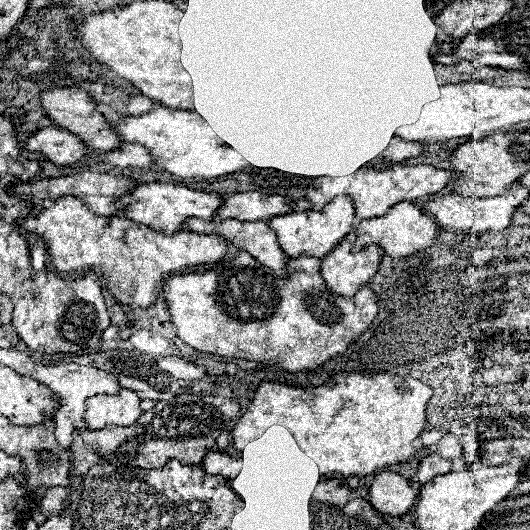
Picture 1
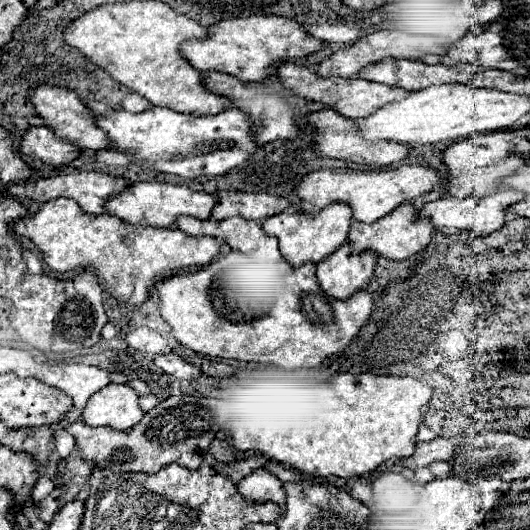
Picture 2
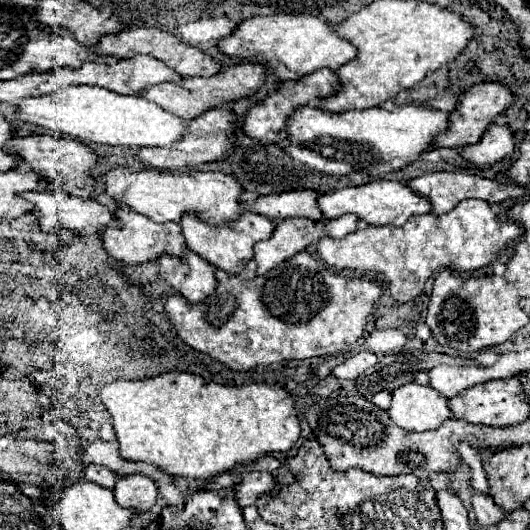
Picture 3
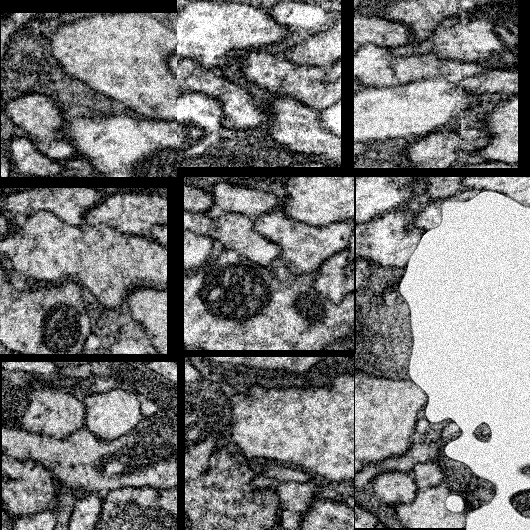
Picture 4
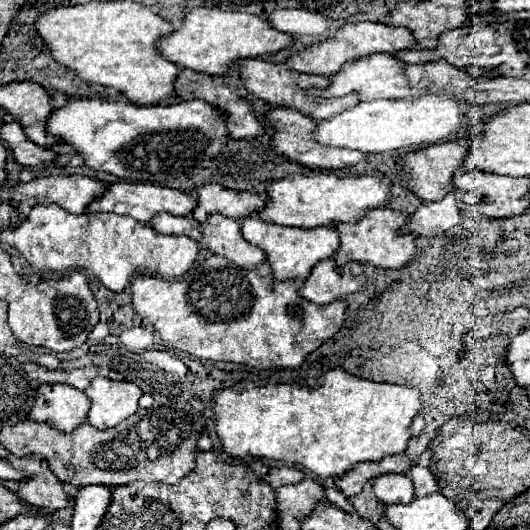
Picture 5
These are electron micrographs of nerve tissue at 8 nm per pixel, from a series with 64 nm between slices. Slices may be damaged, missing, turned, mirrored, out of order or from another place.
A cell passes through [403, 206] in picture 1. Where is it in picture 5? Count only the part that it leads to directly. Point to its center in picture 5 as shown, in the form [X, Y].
[380, 239]

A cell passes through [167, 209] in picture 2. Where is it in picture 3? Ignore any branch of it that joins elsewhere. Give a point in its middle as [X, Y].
[390, 203]

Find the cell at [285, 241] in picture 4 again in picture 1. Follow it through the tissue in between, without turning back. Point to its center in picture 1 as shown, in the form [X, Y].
[313, 233]

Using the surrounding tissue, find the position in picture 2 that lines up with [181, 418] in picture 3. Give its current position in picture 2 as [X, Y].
[348, 418]

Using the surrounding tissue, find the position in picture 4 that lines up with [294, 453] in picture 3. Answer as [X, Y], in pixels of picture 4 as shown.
[242, 457]

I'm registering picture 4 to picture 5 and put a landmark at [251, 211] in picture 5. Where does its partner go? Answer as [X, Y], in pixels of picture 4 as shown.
[258, 207]

